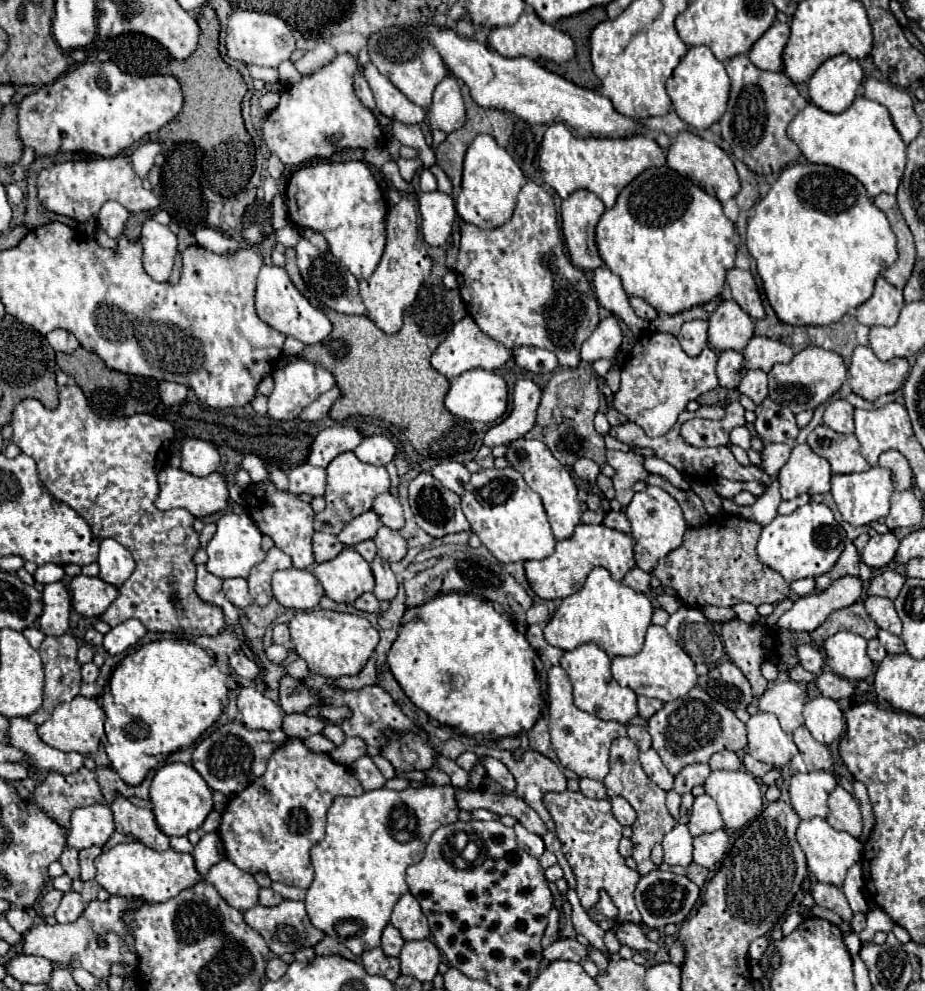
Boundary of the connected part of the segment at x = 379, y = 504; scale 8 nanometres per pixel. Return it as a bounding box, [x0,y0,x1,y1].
[374,493,404,529]

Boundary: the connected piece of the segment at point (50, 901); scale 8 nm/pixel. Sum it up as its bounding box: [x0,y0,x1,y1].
[40,889,62,917]

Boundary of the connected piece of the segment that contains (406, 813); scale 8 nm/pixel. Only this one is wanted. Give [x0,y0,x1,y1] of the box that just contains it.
[304,785,460,957]

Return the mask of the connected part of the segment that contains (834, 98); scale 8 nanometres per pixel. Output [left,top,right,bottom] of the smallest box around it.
[808,55,864,113]

